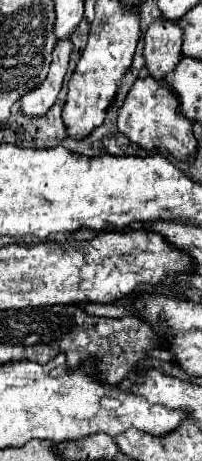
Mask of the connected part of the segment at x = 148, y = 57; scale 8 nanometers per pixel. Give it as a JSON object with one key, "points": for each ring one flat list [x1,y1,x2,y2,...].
{"points":[[155,21,147,33,145,33,145,67,149,69,149,75,157,81,165,79,179,63,181,59,181,41,183,33,177,25,171,25,169,21]]}

